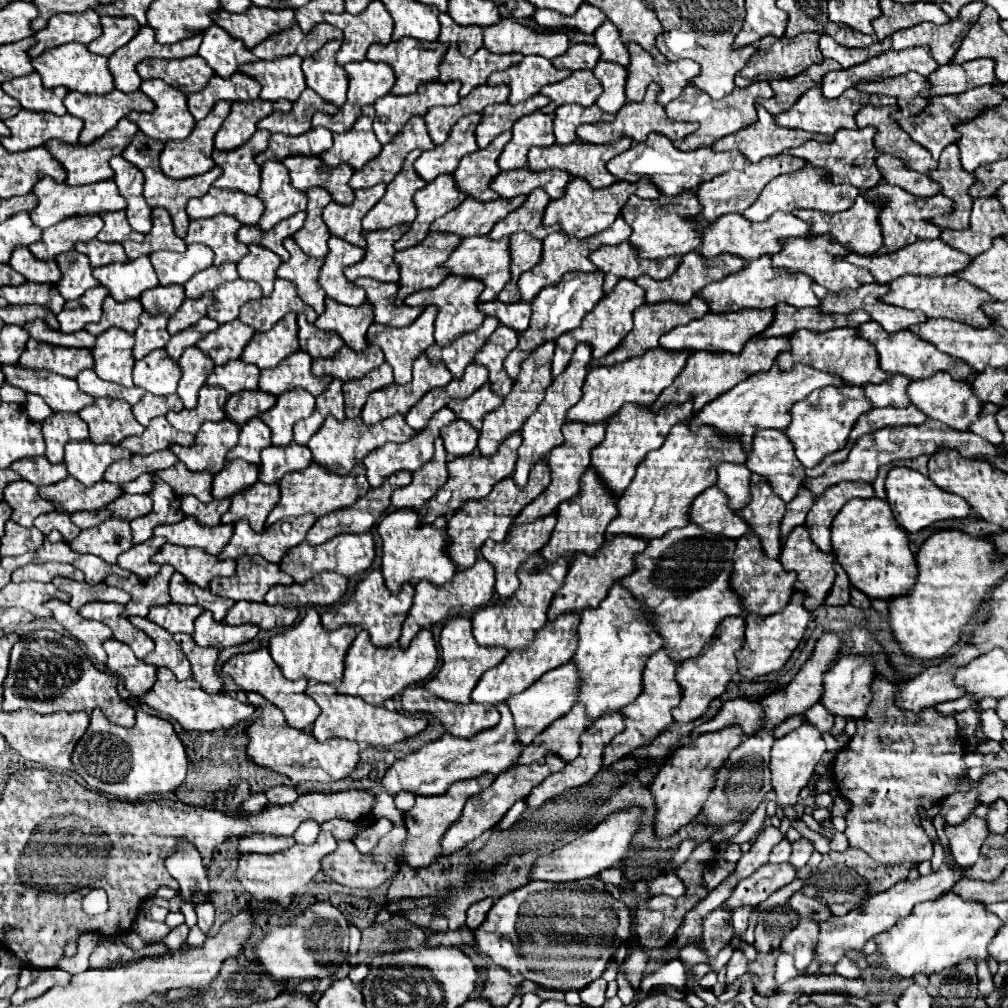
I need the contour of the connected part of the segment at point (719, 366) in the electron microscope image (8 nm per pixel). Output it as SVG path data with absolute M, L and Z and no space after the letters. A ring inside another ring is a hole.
M756 337L752 341L748 341L744 345L744 349L740 353L718 353L718 351L696 351L690 355L688 359L688 365L682 369L682 373L674 379L674 383L664 389L658 397L658 401L652 405L654 411L662 409L664 405L668 403L684 403L688 401L690 395L694 395L694 413L698 413L706 403L710 403L712 399L720 397L722 393L730 391L734 385L742 383L744 379L748 379L750 375L758 373L758 371L768 371L776 357L784 351L790 349L790 343L788 343L788 337L770 337L770 339L764 339L764 337Z

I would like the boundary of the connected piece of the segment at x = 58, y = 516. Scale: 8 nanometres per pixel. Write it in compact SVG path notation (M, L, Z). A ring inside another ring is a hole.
M50 511L36 517L34 527L40 529L44 535L58 529L64 535L64 541L72 541L80 533L80 529L70 521L70 513L60 513L60 511Z

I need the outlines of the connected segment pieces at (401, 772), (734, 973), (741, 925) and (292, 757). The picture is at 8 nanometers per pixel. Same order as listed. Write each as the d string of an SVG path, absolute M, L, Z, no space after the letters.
M500 703L500 723L492 729L480 731L468 739L454 737L450 733L444 733L438 741L432 741L418 751L394 761L390 769L386 771L384 779L380 781L382 789L386 789L390 795L396 795L400 791L408 791L414 795L442 795L446 793L446 787L450 787L456 781L462 779L474 779L484 773L500 775L510 765L516 763L516 757L522 753L522 745L516 741L516 731L512 725L512 715L508 705Z
M734 951L730 963L726 965L726 987L730 987L738 977L742 977L748 969L748 961L742 951Z
M740 907L740 909L736 909L736 911L732 913L734 931L738 931L738 933L746 931L746 927L748 927L748 915L752 913L752 909L754 909L754 907Z
M248 693L248 701L260 709L260 717L248 727L248 757L260 765L268 767L280 775L286 775L292 779L292 783L302 781L320 781L330 783L348 777L356 763L360 761L360 747L356 741L344 741L344 739L328 739L324 743L316 741L310 731L292 729L284 717L284 713L258 693Z

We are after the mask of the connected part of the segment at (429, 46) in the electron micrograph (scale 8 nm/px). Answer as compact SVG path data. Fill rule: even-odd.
M402 37L400 41L390 41L388 45L382 45L382 43L374 43L370 49L368 49L368 59L370 61L384 61L388 65L392 65L394 73L396 73L396 85L392 87L392 93L394 95L410 95L416 91L416 87L424 81L438 81L438 67L448 51L448 43L428 43L428 41L418 41L418 39L412 39L412 37Z

